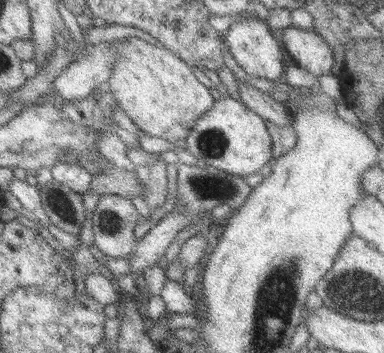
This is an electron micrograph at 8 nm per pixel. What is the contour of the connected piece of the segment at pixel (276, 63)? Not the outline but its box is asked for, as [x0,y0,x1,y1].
[224,18,283,82]

